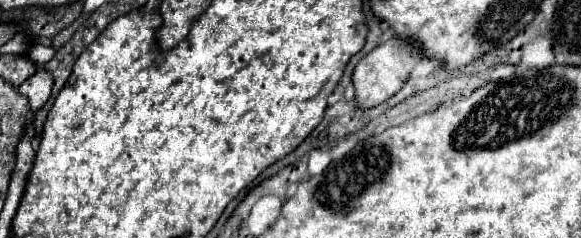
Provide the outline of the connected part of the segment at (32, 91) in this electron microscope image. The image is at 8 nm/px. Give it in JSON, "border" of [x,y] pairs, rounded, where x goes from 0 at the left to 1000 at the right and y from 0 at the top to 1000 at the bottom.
{"border":[[[67,294],[33,361],[33,395],[50,420],[53,462],[67,462],[88,403],[88,361],[88,311],[81,311],[81,294]]]}

